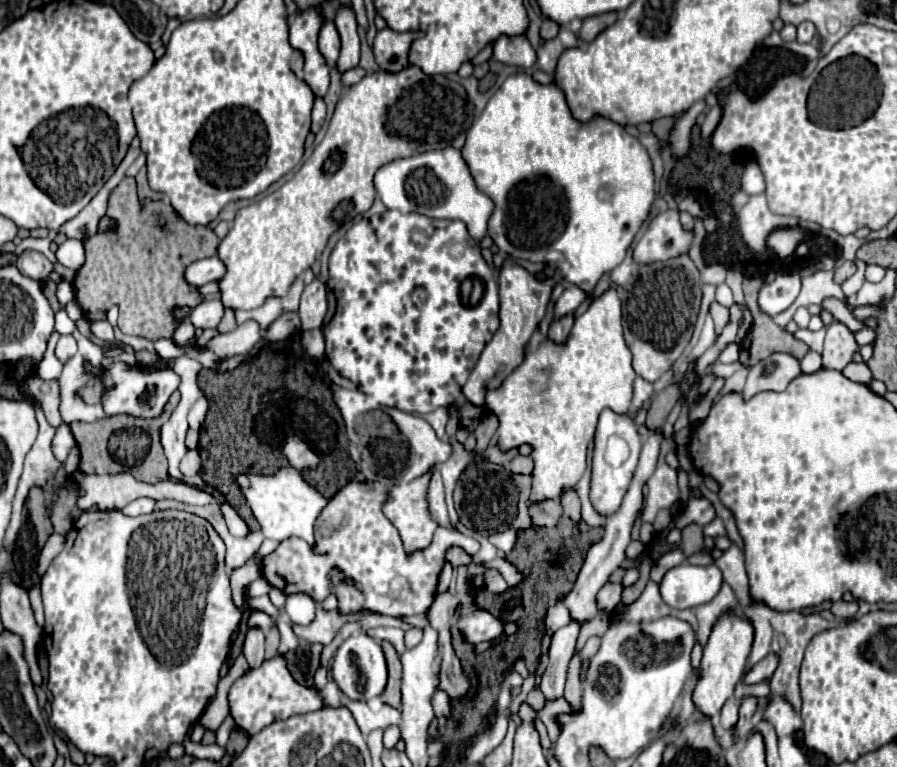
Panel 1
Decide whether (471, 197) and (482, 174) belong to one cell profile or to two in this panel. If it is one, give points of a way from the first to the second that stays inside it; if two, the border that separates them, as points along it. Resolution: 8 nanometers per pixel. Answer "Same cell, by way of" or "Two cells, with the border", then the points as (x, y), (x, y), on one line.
Two cells, with the border (460, 149), (477, 188), (489, 196), (495, 203), (495, 209), (488, 221), (488, 234)

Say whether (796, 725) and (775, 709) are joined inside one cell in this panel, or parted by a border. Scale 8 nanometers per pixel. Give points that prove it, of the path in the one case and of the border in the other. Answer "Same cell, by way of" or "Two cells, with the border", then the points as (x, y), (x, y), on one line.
Same cell, by way of (775, 718)

